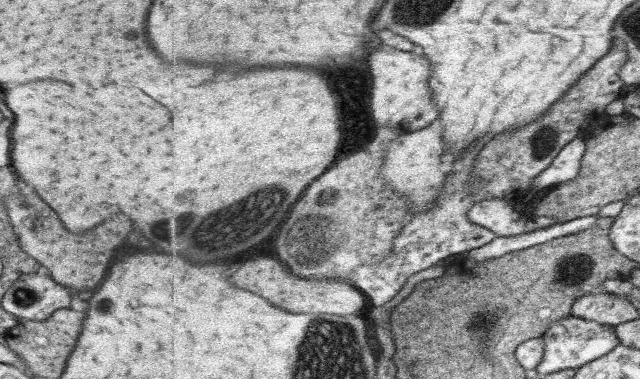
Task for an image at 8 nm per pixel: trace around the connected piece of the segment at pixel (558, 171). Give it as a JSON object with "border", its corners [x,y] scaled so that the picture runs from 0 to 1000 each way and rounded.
{"border":[[[911,348],[892,377],[883,383],[875,406],[867,412],[861,438],[833,475],[833,491],[839,485],[839,499],[858,496],[858,491],[902,470],[908,443],[908,417],[916,404],[917,361],[917,348]]]}

